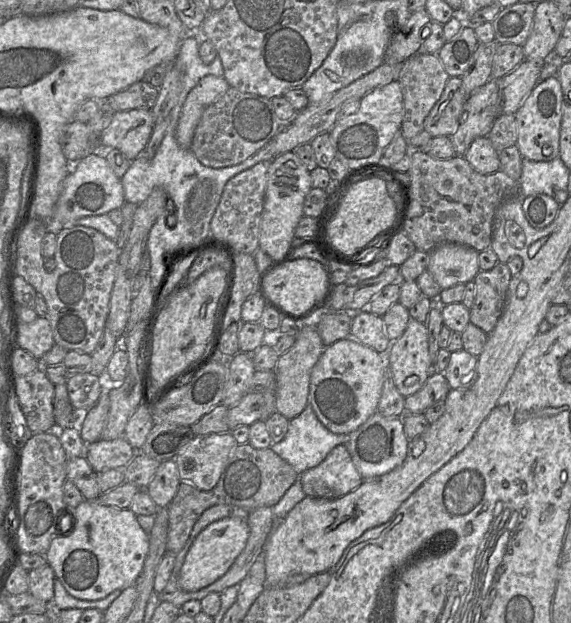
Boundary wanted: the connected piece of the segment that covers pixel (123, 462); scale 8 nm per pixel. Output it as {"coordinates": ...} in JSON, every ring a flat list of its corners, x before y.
{"coordinates":[[124,438,99,439,87,444,84,457,96,473,116,468,125,468,133,459,136,450]]}

